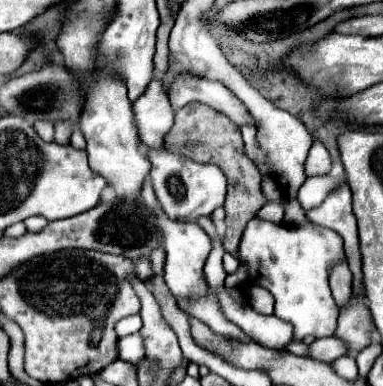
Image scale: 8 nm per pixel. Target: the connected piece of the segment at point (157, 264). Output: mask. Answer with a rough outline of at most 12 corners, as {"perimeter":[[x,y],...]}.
{"perimeter":[[159,246],[149,260],[154,276],[164,274],[165,251]]}

